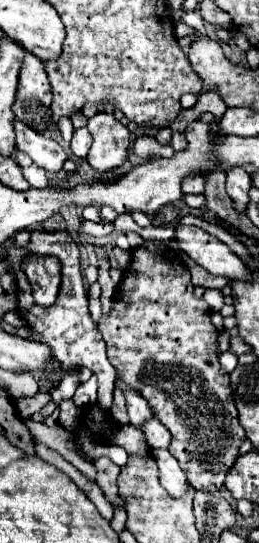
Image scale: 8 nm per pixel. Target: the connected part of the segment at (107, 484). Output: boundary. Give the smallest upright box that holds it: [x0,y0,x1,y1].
[93,460,125,506]

